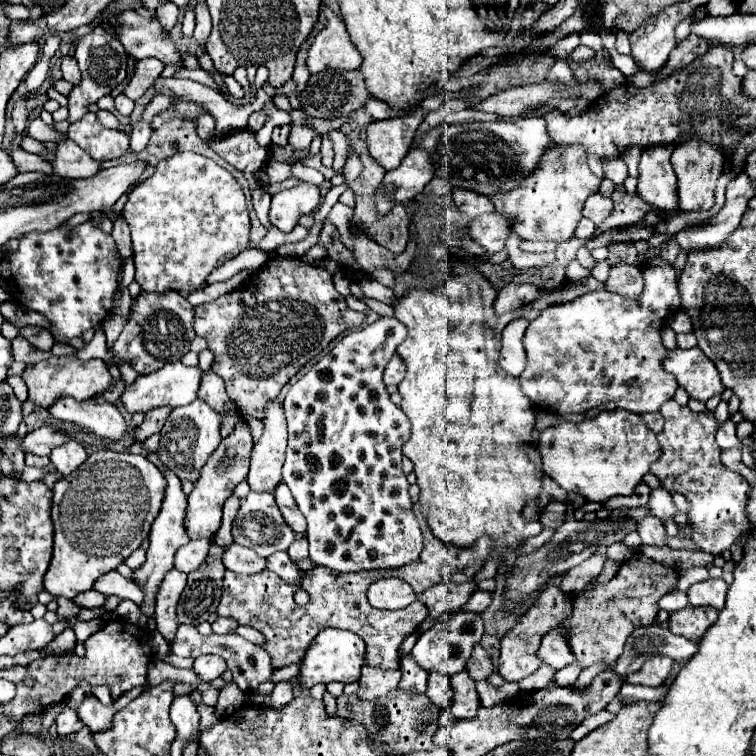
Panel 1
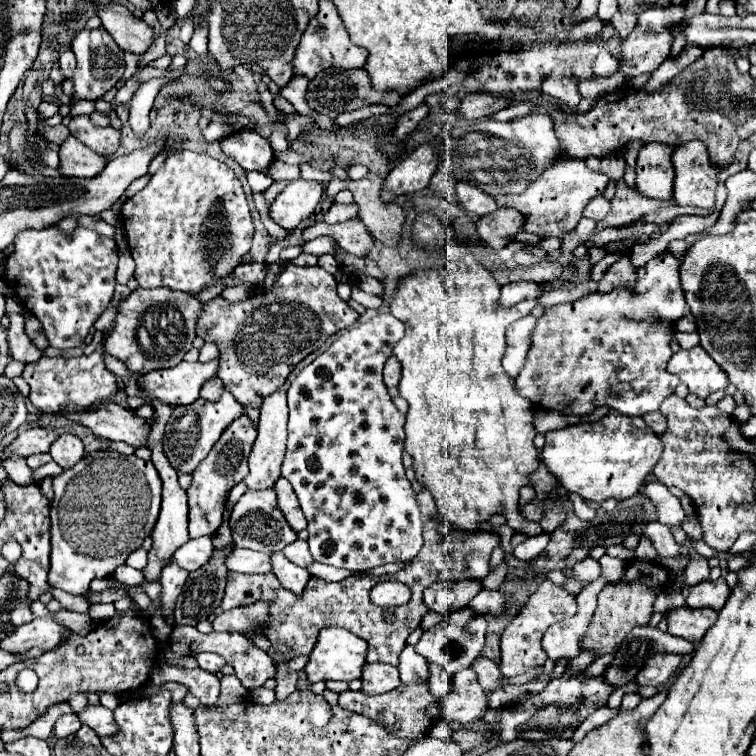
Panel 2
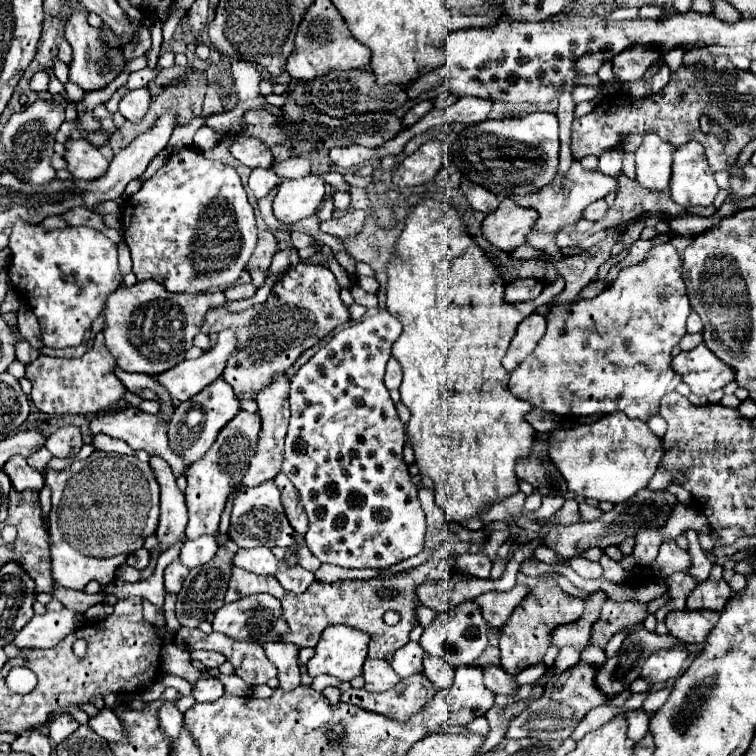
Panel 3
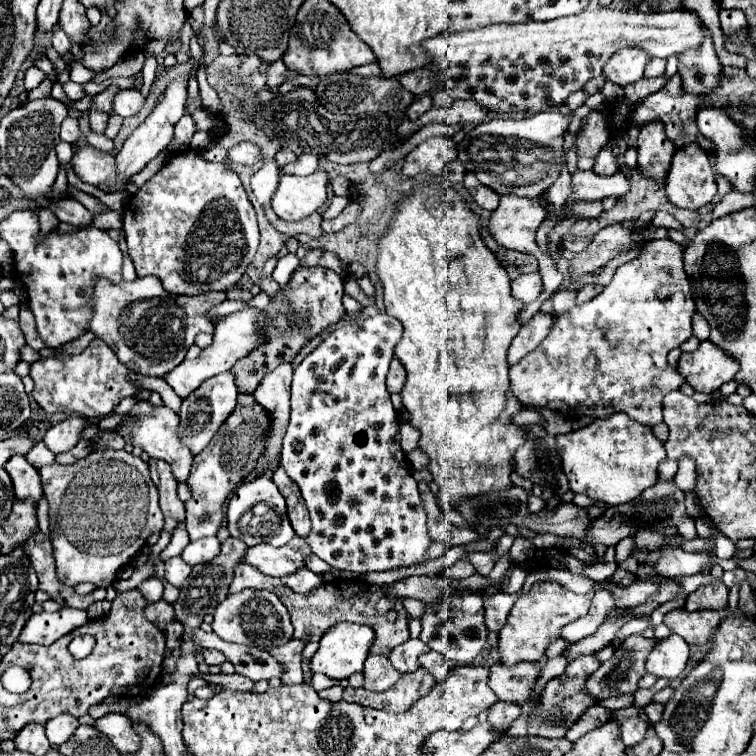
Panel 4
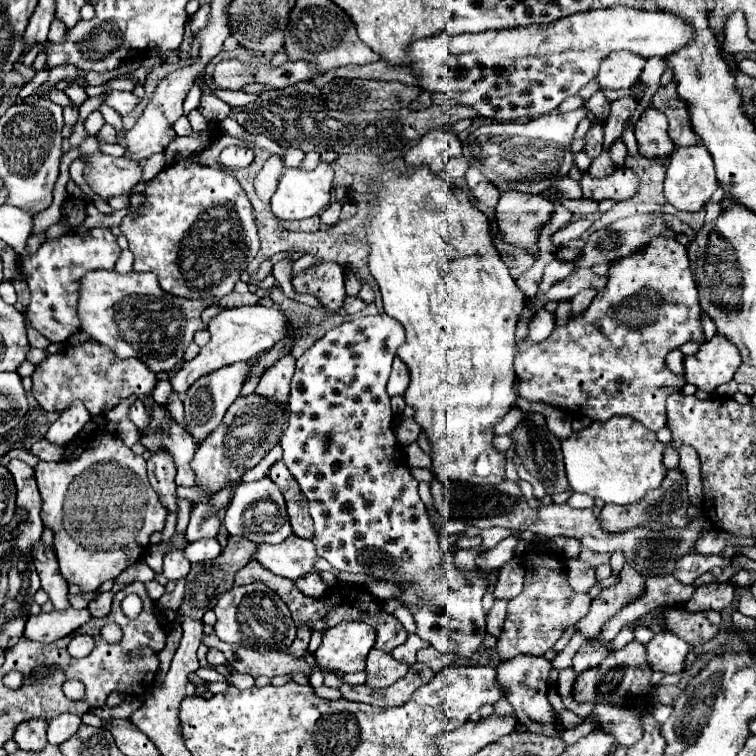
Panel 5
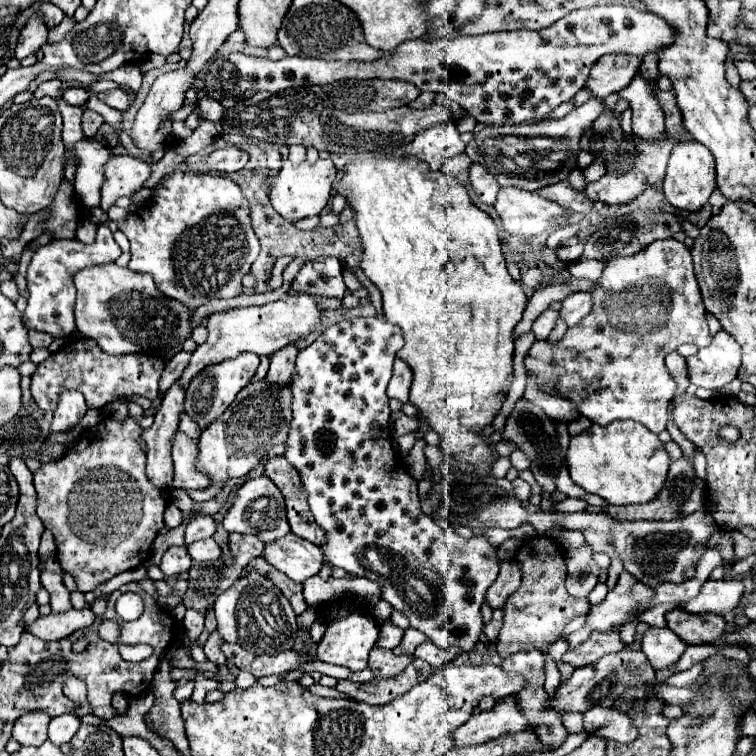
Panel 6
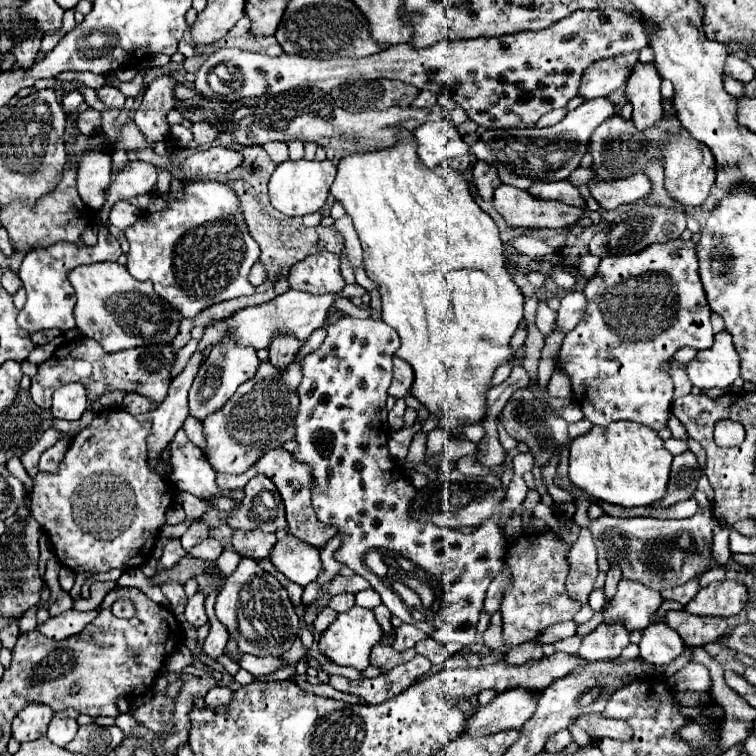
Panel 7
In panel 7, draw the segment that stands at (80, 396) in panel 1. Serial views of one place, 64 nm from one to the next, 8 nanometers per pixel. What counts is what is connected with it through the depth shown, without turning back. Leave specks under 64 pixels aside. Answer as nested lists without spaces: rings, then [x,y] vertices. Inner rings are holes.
[[[76,338],[72,342],[62,344],[54,350],[52,358],[42,362],[38,366],[38,374],[32,378],[30,394],[32,400],[40,408],[52,406],[52,392],[60,388],[62,384],[80,382],[88,392],[88,402],[98,400],[106,392],[124,390],[134,392],[144,398],[148,398],[152,404],[160,406],[160,400],[164,400],[168,386],[170,386],[170,368],[174,364],[174,350],[172,346],[142,346],[134,350],[122,350],[114,354],[106,354],[102,346],[92,338]]]

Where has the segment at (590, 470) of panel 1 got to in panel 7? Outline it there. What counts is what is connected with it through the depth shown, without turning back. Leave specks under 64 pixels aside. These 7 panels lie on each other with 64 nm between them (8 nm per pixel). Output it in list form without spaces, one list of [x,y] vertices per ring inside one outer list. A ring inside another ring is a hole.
[[[620,420],[616,424],[608,424],[606,428],[594,426],[590,432],[574,438],[570,442],[570,480],[578,488],[586,490],[588,494],[618,506],[648,506],[654,500],[664,498],[668,474],[670,474],[672,454],[664,448],[662,438],[652,430],[640,424],[632,424],[628,420]]]

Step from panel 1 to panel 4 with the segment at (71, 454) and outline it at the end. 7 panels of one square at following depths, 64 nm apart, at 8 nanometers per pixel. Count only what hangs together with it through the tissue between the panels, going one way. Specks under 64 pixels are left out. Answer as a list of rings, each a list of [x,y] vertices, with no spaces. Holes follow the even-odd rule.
[[[72,416],[70,420],[64,420],[64,422],[56,424],[56,426],[52,426],[44,436],[44,444],[54,454],[68,452],[80,442],[84,426],[86,426],[86,420],[82,416]]]

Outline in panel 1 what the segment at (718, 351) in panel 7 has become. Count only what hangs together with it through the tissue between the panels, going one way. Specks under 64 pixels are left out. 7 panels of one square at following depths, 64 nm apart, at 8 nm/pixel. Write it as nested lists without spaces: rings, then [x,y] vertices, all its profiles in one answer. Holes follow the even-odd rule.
[[[700,348],[668,350],[664,370],[674,374],[678,386],[684,388],[694,400],[706,402],[708,398],[724,392],[716,366],[704,356],[704,352],[700,352]]]

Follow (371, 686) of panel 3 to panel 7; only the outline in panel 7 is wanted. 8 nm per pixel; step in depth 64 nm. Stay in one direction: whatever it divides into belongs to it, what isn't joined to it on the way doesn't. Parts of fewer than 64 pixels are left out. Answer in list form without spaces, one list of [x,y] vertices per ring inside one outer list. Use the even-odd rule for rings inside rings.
[[[376,644],[372,648],[372,654],[370,654],[370,664],[380,668],[382,672],[390,672],[396,664],[404,664],[408,660],[412,660],[416,656],[414,648],[406,650],[406,652],[396,652],[392,646],[386,646],[386,644]]]

